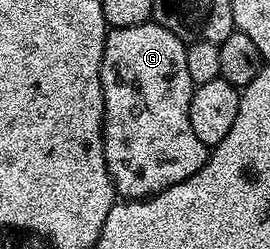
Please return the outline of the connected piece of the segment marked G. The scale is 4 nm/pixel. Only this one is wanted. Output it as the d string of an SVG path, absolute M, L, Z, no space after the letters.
M149 21L142 25L130 25L129 27L111 28L102 49L102 97L104 98L104 152L106 153L106 165L112 178L112 184L116 186L117 196L121 200L148 199L152 195L162 193L170 189L170 185L178 185L178 181L186 181L186 177L194 177L198 169L204 168L208 160L210 149L194 134L190 125L190 97L194 84L190 81L190 72L186 70L186 45L170 29L166 29L161 23Z

